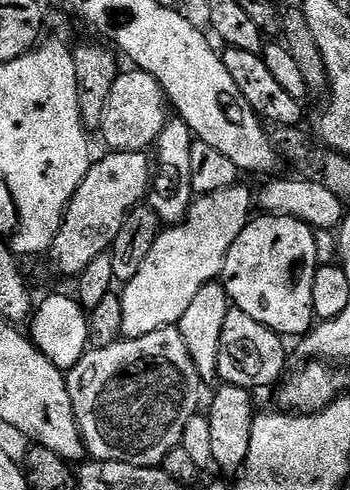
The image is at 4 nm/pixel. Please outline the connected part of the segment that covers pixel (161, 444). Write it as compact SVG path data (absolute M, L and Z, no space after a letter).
M178 327L158 328L153 334L145 334L136 340L120 338L113 346L104 348L91 348L84 352L83 357L78 360L66 373L67 389L69 398L73 402L73 414L79 427L79 433L83 444L87 448L87 456L97 460L112 460L113 462L125 462L129 466L141 466L142 468L158 468L162 465L165 454L169 450L180 447L185 434L185 422L193 418L200 411L199 408L199 387L201 381L197 374L197 366L193 366L193 358L189 358L189 350L185 346L185 338L181 338Z

